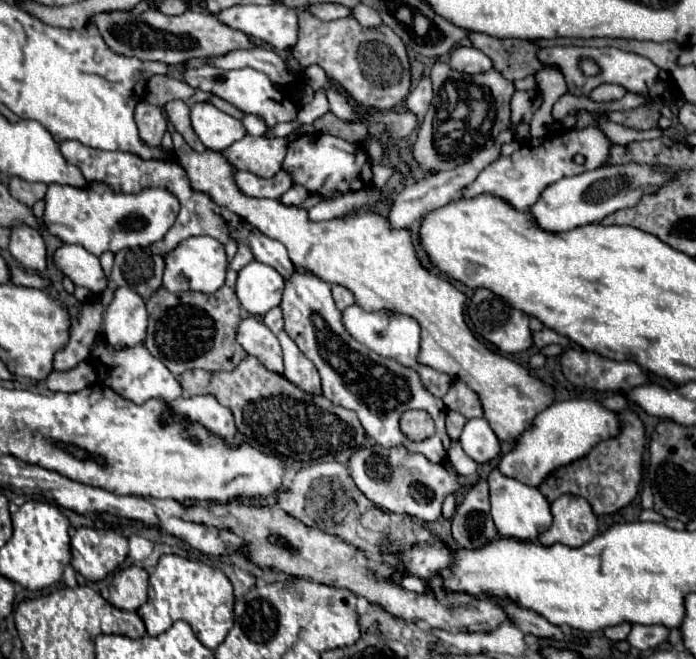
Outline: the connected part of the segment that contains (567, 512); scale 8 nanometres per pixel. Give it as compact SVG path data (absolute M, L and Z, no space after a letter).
M561 495L551 503L551 513L553 525L539 535L539 543L545 547L553 543L581 547L599 533L597 517L583 497Z

